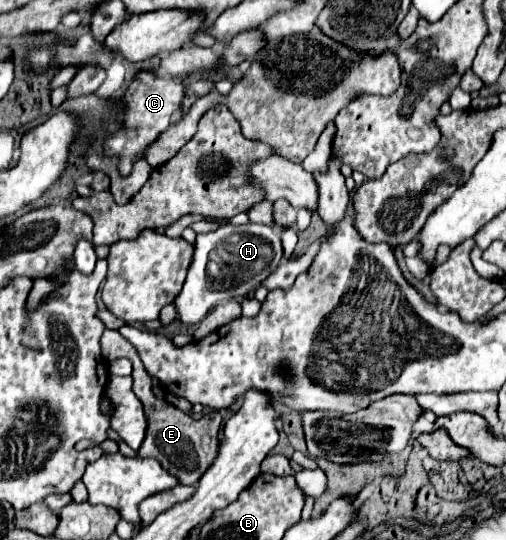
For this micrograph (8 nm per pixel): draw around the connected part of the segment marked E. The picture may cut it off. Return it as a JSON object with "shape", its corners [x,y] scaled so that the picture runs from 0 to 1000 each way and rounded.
{"shape":[[[209,611],[198,637],[202,637],[206,659],[245,659],[265,674],[265,685],[261,685],[265,715],[261,715],[261,722],[273,733],[273,741],[285,748],[285,770],[292,778],[289,811],[285,811],[285,819],[273,833],[273,844],[308,848],[316,856],[316,863],[324,863],[324,870],[332,870],[340,881],[348,881],[352,893],[360,893],[360,896],[387,896],[399,885],[399,878],[411,870],[411,863],[423,859],[423,848],[431,844],[431,830],[435,830],[431,800],[435,800],[435,789],[439,789],[435,763],[419,759],[419,763],[403,767],[395,778],[387,778],[387,774],[364,767],[360,759],[352,759],[348,752],[332,748],[328,741],[316,741],[300,726],[300,700],[285,685],[277,659],[269,656],[261,637],[237,615]]]}

